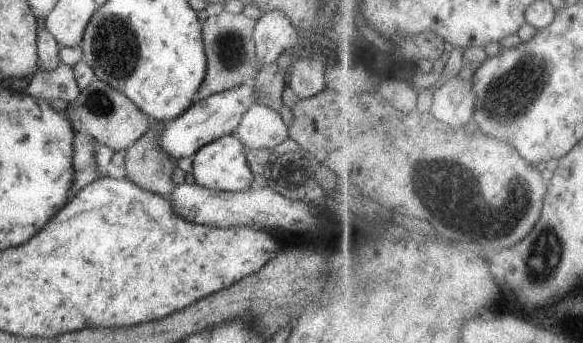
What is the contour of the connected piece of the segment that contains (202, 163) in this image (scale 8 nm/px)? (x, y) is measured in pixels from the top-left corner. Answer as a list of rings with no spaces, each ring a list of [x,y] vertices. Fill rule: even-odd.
[[[235,134],[225,135],[207,143],[193,156],[192,175],[195,184],[216,191],[242,191],[248,189],[253,183],[253,172],[246,159],[247,150],[239,137]]]

